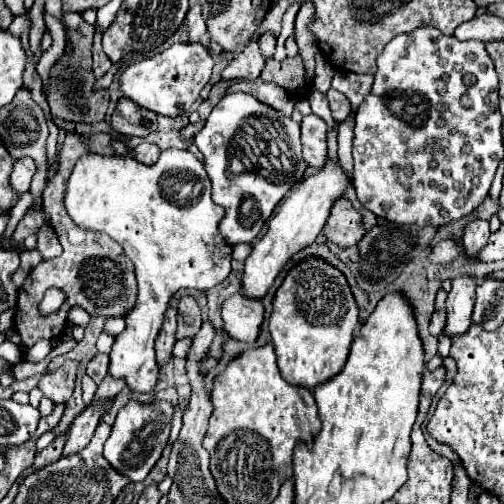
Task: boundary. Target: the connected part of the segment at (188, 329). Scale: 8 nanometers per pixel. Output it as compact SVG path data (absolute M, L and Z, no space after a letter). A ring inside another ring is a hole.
M182 297L178 303L178 327L174 333L174 339L186 339L186 337L194 337L198 333L198 327L202 325L200 319L200 309L196 305L196 301L192 297Z

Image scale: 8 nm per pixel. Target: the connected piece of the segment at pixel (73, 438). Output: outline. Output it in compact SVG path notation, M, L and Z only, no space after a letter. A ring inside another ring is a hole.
M108 399L108 401L92 401L86 407L86 411L82 415L78 415L74 419L72 427L66 431L66 441L64 441L62 457L72 457L78 451L82 451L90 443L98 423L100 423L100 419L110 409L112 409L112 399Z

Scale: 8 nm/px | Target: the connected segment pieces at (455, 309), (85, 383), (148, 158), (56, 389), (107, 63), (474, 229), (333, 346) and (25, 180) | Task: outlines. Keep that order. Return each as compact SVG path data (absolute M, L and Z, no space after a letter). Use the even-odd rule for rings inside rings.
M458 277L452 281L452 291L448 293L446 299L446 327L442 335L456 337L464 335L472 321L470 321L470 311L474 307L474 287L476 281L470 277Z
M84 375L84 377L82 377L82 391L84 391L84 403L86 403L86 405L94 399L96 387L98 387L98 385L96 385L88 375Z
M144 141L138 147L134 147L134 159L138 159L138 163L154 165L158 161L158 155L160 155L160 149L154 143L146 143Z
M68 359L62 369L44 374L38 383L38 388L54 403L66 403L74 391L76 371L78 371L78 361Z
M96 31L94 35L94 75L102 77L112 67L112 61L102 51L102 33Z
M472 221L470 227L466 227L466 235L462 237L466 257L468 259L478 259L478 253L488 243L488 237L490 237L488 221Z
M322 259L294 265L276 291L272 307L270 333L280 373L288 383L314 391L314 387L342 371L354 339L354 327L358 325L358 307L338 269Z
M18 159L16 165L14 165L14 171L12 171L12 187L18 191L18 193L26 193L30 189L30 181L32 181L32 175L36 173L36 165L32 159Z

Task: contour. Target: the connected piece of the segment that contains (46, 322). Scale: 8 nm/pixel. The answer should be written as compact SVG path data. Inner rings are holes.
M67 133L64 140L64 147L60 151L60 171L54 177L52 183L46 185L42 193L42 209L50 213L50 225L56 231L60 245L64 247L64 253L58 259L40 261L26 277L24 285L18 289L18 305L14 313L14 331L22 337L22 343L18 345L20 353L26 355L26 351L42 337L46 339L58 339L62 335L62 329L68 323L68 311L72 307L82 307L90 315L104 315L104 317L116 317L120 313L126 313L134 307L138 289L136 289L136 275L134 265L124 255L122 247L114 243L112 237L100 231L82 229L78 227L64 207L64 195L66 195L66 181L74 169L74 163L86 155L86 153L100 153L100 155L116 155L116 151L110 145L108 134L99 133L90 139L80 139L74 133ZM58 287L64 289L68 299L62 305L62 309L54 315L42 317L38 313L38 303L46 289Z

